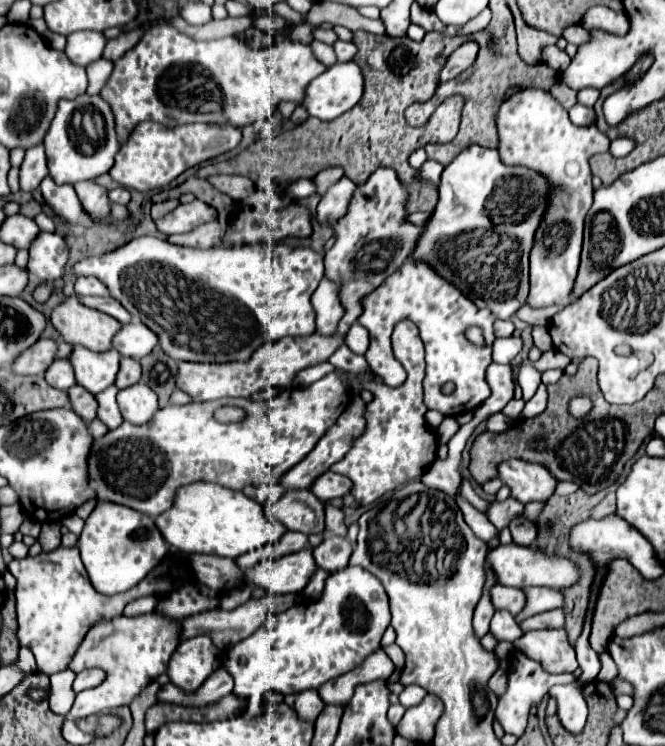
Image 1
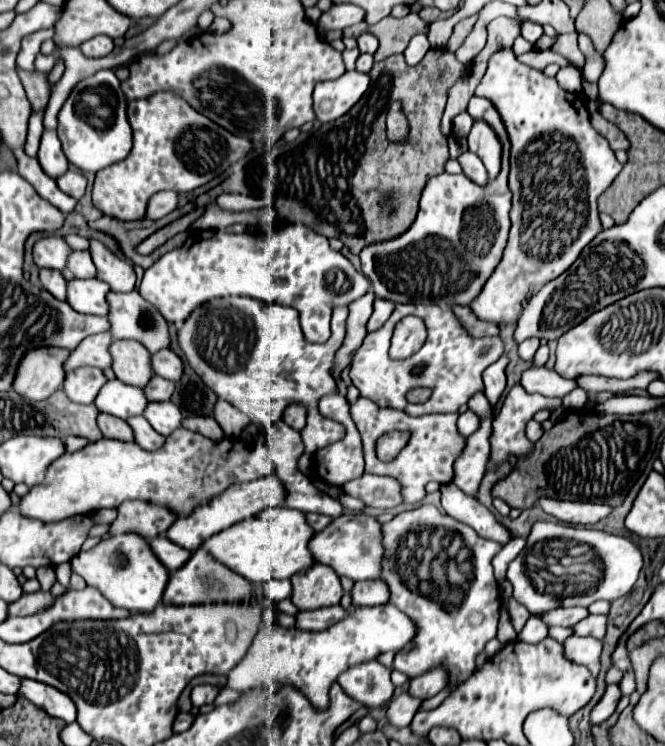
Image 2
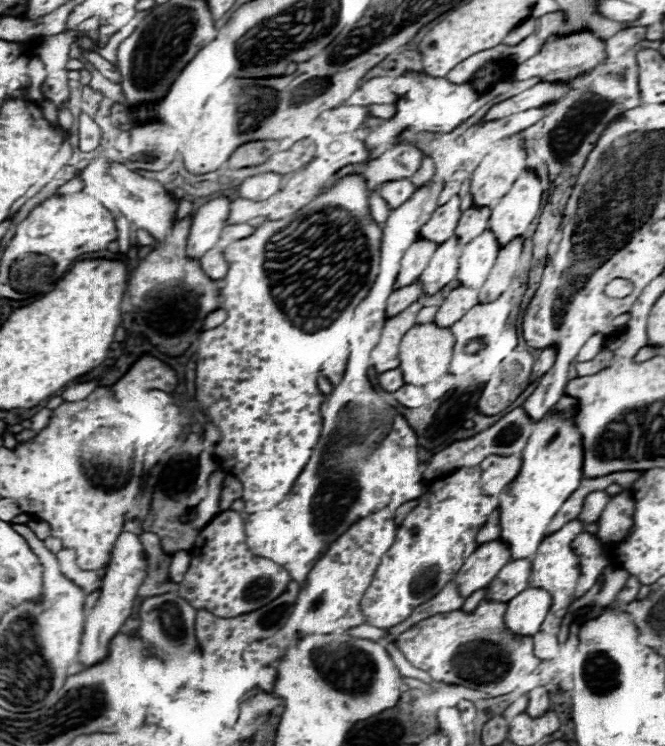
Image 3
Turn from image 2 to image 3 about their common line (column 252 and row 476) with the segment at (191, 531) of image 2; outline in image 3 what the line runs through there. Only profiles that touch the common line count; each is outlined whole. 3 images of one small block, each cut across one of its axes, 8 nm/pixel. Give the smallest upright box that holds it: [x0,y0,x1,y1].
[480,456,522,496]

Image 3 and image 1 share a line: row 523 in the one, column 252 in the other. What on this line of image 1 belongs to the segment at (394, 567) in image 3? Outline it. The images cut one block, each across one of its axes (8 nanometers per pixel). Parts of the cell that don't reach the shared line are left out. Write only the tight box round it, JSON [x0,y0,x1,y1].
[88,374,350,518]

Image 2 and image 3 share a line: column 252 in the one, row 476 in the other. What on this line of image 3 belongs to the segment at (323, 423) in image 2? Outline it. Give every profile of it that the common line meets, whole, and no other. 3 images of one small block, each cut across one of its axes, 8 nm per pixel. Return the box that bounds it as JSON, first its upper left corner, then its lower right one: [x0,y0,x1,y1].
[244,186,438,582]

